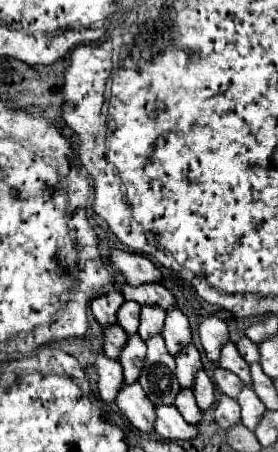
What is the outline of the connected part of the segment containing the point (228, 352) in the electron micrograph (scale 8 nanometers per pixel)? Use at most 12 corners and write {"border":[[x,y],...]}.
{"border":[[235,344],[221,350],[219,366],[237,374],[251,388],[249,364],[241,358]]}

